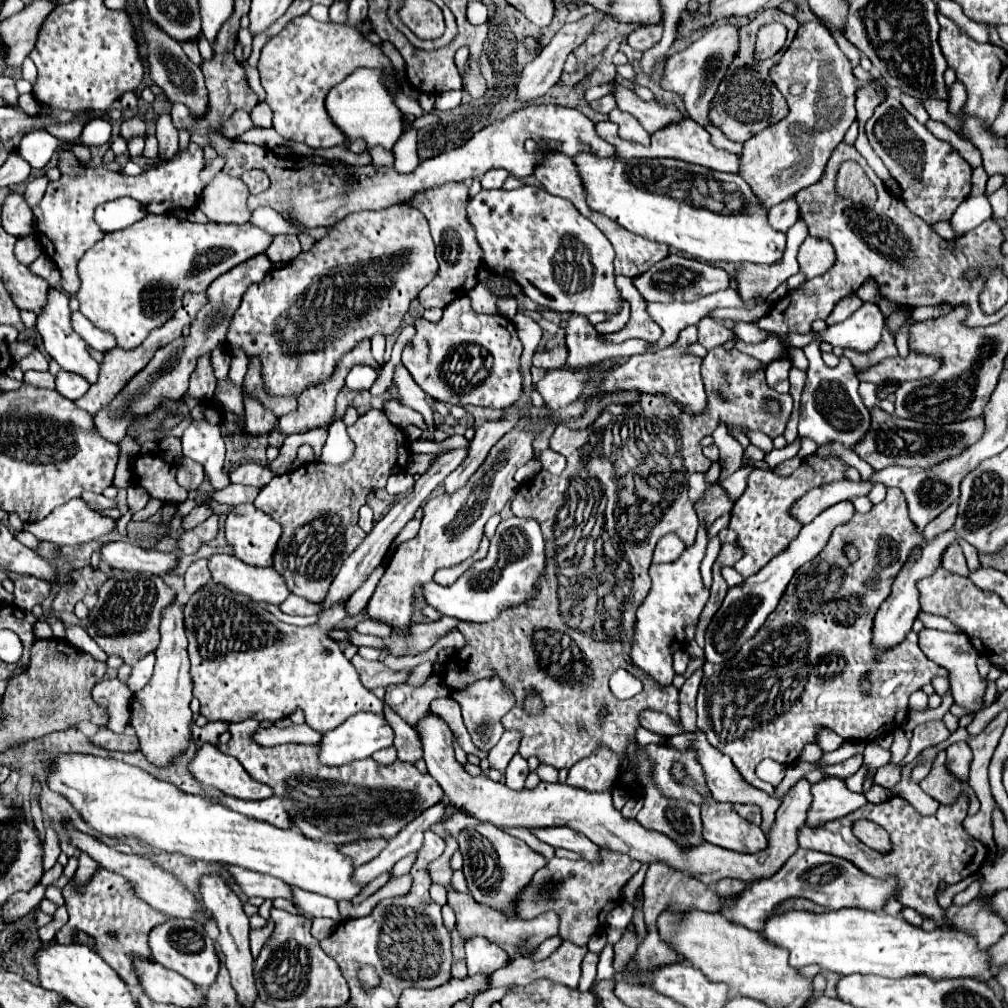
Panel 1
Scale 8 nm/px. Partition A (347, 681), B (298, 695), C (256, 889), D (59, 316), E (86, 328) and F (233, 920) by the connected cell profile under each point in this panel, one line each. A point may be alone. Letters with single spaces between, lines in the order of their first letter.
A B
C
D
E
F

